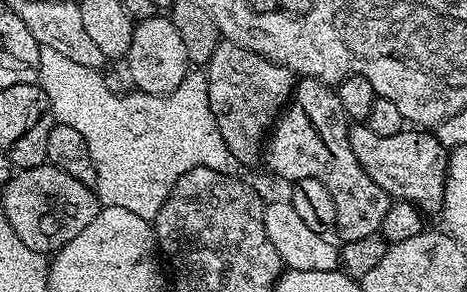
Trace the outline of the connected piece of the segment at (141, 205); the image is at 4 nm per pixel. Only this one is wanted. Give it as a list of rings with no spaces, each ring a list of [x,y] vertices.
[[[39,49],[39,88],[49,97],[51,112],[56,120],[73,125],[73,129],[85,137],[89,157],[93,157],[93,165],[99,174],[93,190],[102,206],[129,209],[129,213],[137,213],[137,217],[151,221],[159,206],[171,195],[180,175],[189,173],[189,169],[208,167],[226,175],[240,170],[240,163],[233,153],[229,153],[225,137],[221,137],[221,129],[217,129],[213,109],[209,109],[207,76],[202,70],[188,70],[181,85],[177,85],[177,89],[168,95],[118,95],[107,88],[106,81],[99,74],[96,68],[77,65],[77,61],[69,61],[69,57],[61,57],[61,53],[53,49]]]

